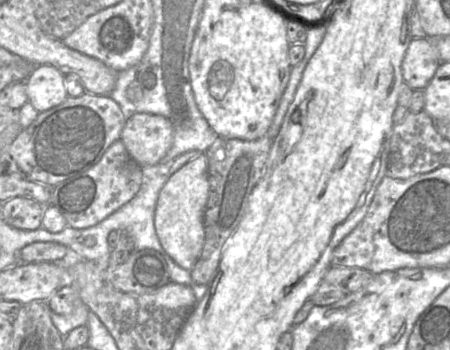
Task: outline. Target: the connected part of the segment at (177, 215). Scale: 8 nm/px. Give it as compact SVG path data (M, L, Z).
M202 155L171 174L157 200L154 224L159 241L168 255L179 266L189 271L193 268L203 248L204 211L208 197L208 163L206 156Z

